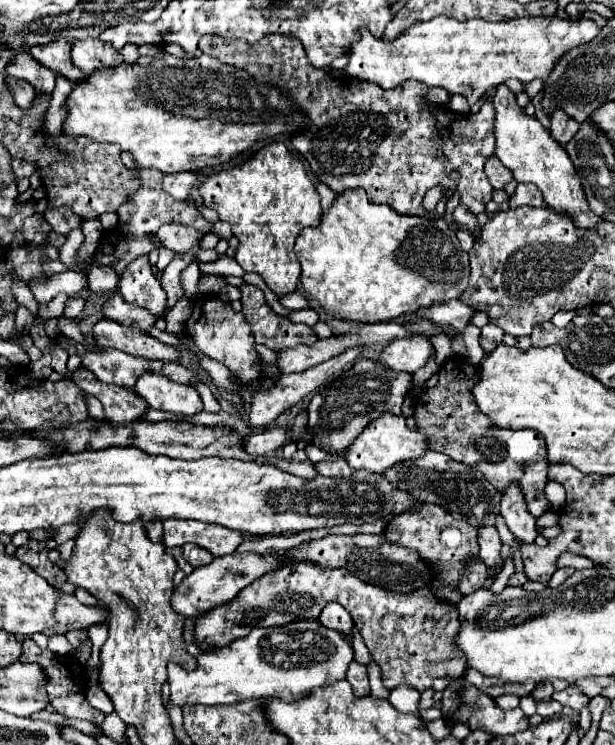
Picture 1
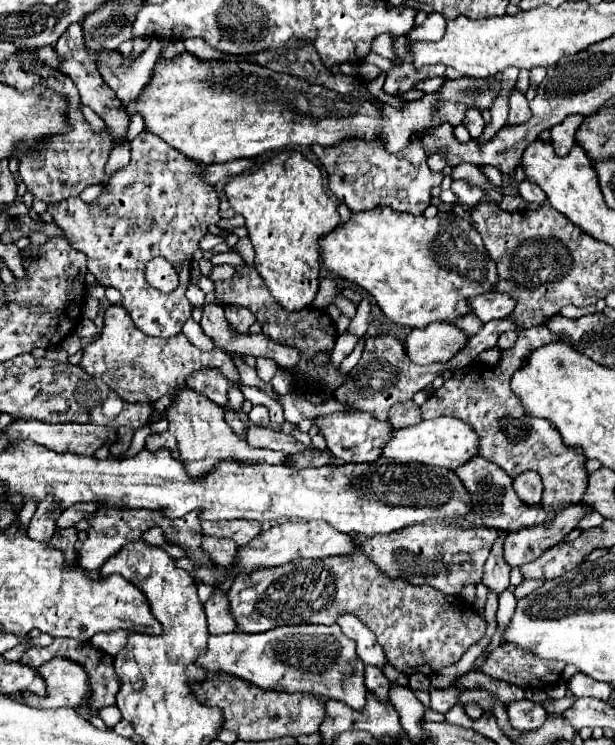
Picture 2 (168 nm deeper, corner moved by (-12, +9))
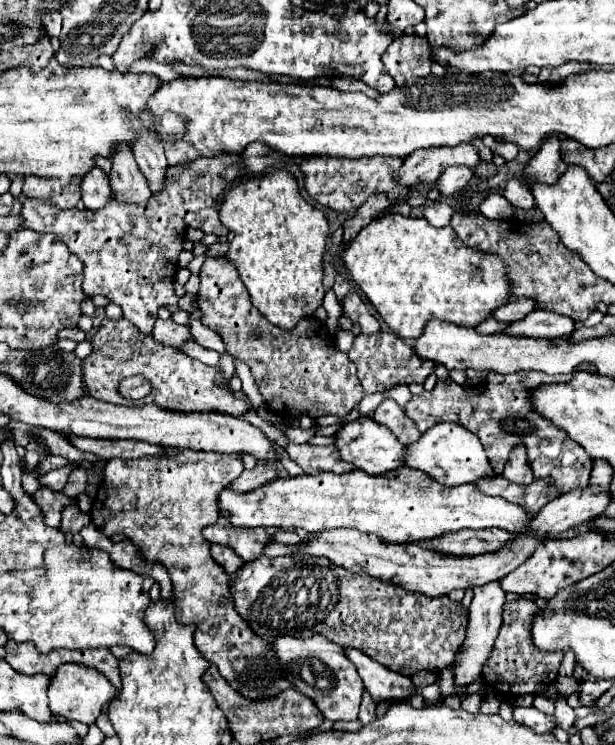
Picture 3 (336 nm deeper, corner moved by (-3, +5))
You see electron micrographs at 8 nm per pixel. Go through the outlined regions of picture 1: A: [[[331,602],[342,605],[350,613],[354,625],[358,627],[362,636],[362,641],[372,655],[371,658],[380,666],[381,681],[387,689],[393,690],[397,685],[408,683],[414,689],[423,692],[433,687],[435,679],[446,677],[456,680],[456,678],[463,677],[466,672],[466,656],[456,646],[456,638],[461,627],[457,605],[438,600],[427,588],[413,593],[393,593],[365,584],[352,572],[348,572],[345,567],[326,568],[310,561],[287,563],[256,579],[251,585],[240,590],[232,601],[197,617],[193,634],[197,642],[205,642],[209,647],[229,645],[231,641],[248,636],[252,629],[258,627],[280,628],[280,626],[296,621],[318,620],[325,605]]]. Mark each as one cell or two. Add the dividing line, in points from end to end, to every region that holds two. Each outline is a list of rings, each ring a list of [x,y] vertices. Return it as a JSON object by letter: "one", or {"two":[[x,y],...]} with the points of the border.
{"A":"one"}

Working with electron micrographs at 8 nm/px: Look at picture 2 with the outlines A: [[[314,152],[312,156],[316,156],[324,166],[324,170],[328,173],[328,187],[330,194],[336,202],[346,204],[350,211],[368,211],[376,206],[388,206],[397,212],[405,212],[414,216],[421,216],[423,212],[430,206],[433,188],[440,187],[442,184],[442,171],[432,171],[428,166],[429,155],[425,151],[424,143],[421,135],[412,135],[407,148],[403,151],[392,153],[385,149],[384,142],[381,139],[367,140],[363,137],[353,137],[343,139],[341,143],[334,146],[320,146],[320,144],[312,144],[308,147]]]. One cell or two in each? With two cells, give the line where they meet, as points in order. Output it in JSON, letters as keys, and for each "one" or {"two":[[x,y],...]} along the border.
{"A":"one"}

